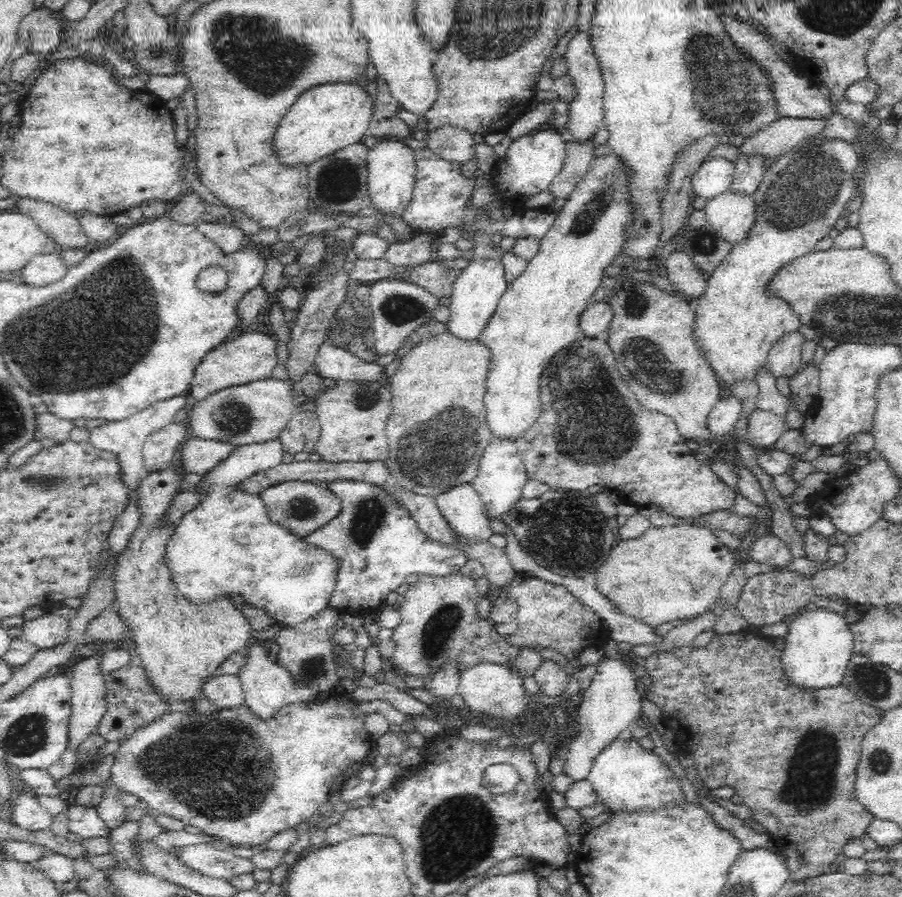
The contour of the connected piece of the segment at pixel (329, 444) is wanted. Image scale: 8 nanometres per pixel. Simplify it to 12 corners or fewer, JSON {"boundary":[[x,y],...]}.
{"boundary":[[337,382],[317,396],[324,462],[389,456],[388,386]]}

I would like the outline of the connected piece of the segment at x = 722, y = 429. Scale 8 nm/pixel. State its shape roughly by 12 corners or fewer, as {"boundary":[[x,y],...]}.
{"boundary":[[718,399],[708,414],[714,438],[735,428],[742,399]]}

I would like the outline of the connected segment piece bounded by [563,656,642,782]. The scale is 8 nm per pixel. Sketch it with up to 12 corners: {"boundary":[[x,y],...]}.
{"boundary":[[602,657],[577,708],[563,772],[589,775],[602,747],[637,720],[633,665]]}

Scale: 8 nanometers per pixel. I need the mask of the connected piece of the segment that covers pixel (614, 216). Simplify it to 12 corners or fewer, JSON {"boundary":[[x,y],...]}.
{"boundary":[[594,157],[479,340],[515,440],[539,378],[636,234],[633,170]]}

